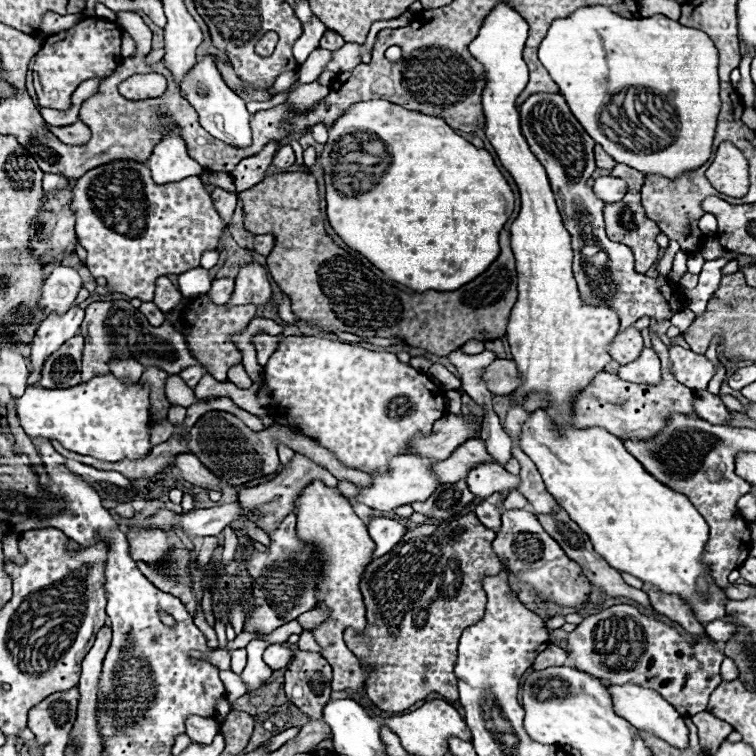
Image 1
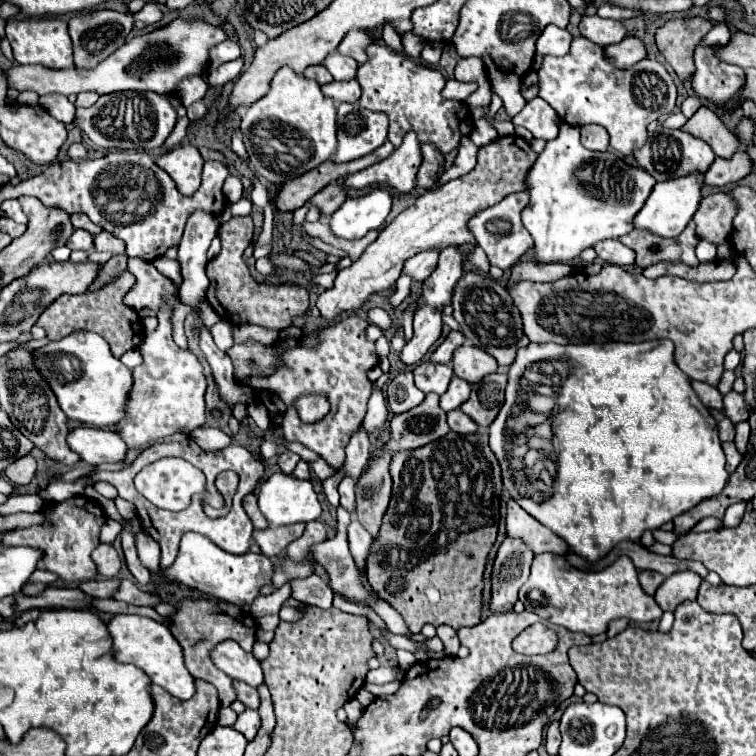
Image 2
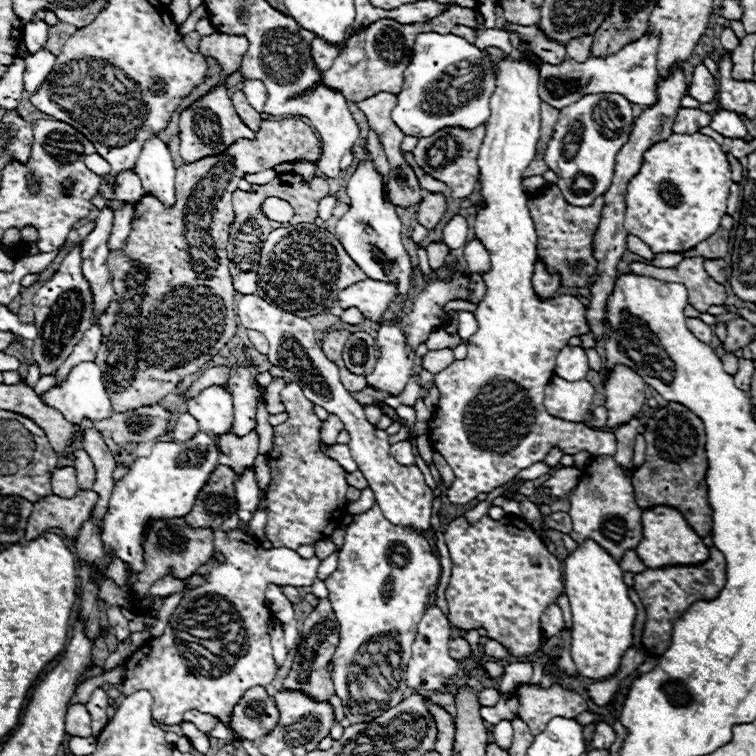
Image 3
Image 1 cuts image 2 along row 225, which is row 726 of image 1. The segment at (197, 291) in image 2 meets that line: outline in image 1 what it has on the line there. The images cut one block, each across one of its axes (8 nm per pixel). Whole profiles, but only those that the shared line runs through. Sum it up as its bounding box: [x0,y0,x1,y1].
[186,716,220,744]

